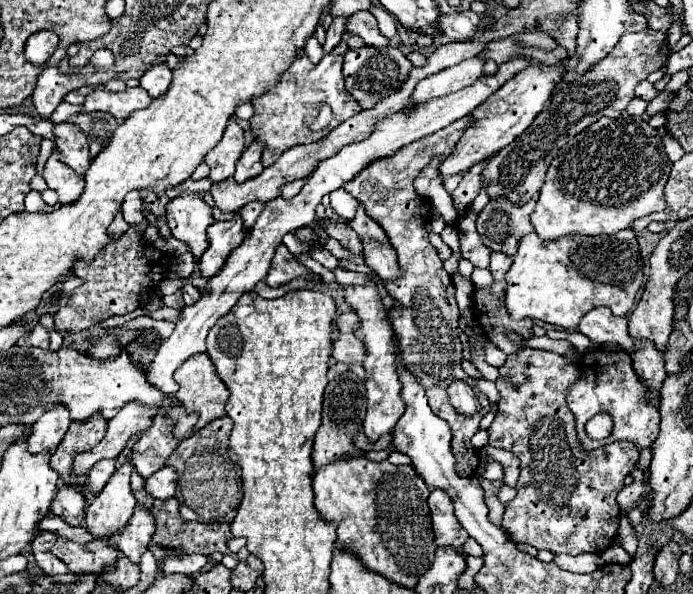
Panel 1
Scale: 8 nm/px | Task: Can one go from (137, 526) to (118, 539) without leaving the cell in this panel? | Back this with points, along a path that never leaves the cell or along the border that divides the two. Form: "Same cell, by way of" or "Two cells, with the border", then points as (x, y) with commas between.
Same cell, by way of (127, 534)

